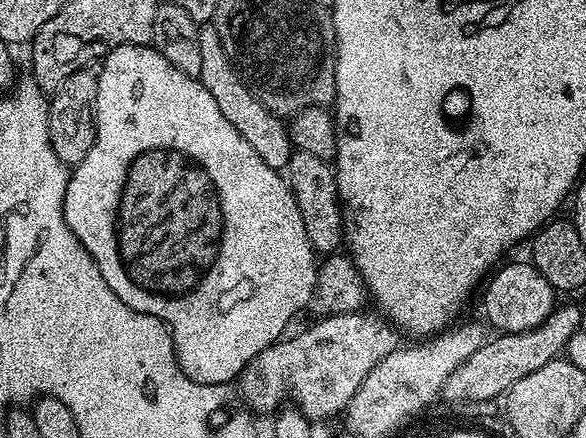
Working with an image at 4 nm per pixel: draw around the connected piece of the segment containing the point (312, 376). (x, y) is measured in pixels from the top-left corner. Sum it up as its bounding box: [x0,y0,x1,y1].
[239,313,399,421]

